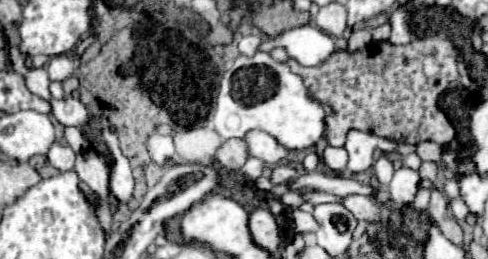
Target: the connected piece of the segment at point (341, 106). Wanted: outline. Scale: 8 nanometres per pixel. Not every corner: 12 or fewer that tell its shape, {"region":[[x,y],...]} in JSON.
{"region":[[436,33],[288,65],[350,129],[448,145],[438,97],[458,51]]}

